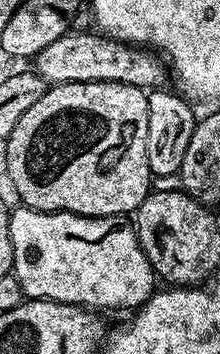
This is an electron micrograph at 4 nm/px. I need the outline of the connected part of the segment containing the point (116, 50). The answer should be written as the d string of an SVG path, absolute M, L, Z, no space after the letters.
M71 30L56 38L56 42L44 46L44 50L32 58L33 71L50 86L72 82L116 82L143 90L154 90L161 85L158 83L162 80L164 64L153 51L133 44L121 44L108 36L90 32Z

